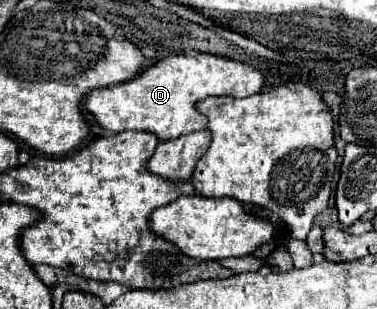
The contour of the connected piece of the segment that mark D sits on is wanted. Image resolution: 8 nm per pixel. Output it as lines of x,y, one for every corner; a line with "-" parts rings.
169,55
151,65
131,81
119,83
115,87
95,89
85,99
85,109
95,117
97,125
109,131
145,131
153,133
159,141
177,139
193,131
205,129
207,119
197,113
195,103
209,95
229,95
229,97
249,97
261,91
263,75
239,61
219,57
219,55

